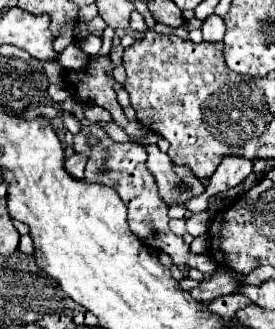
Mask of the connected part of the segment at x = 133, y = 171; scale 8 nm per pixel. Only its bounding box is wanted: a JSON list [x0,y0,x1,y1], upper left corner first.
[73,124,193,266]

